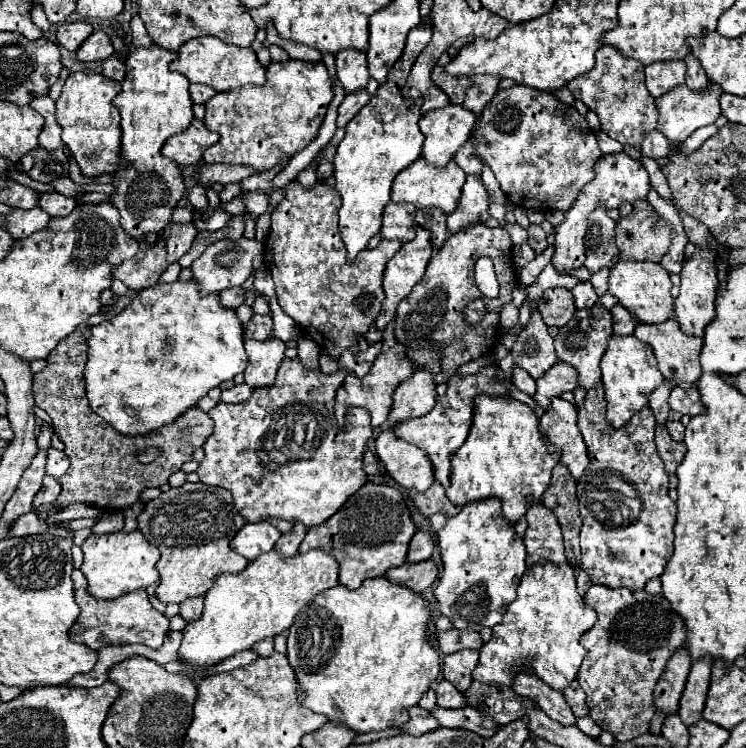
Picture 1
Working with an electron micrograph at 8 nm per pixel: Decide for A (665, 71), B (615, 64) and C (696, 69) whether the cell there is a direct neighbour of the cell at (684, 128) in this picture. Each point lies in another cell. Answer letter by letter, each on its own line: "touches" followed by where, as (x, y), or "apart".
A: touches (669, 90)
B: touches (658, 113)
C: touches (696, 89)

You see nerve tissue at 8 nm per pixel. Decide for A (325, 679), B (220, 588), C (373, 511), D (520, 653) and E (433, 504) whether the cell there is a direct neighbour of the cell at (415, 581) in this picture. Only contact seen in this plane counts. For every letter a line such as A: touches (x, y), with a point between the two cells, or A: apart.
A: touches (402, 583)
B: apart
C: touches (394, 566)
D: apart
E: apart

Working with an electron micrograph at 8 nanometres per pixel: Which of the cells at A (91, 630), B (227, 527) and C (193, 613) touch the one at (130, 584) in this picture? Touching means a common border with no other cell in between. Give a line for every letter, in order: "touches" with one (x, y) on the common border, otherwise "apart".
A: touches (101, 598)
B: touches (155, 547)
C: apart

